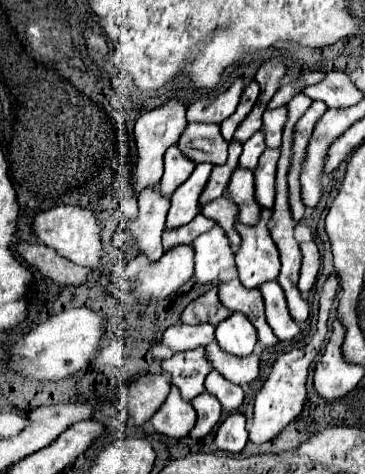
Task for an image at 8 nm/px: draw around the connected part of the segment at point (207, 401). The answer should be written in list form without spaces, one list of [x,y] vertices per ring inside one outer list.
[[[209,393],[197,395],[195,401],[191,401],[191,405],[197,411],[197,423],[195,423],[195,427],[191,429],[189,435],[193,439],[203,439],[213,429],[213,425],[219,421],[219,417],[221,417],[221,405]]]

